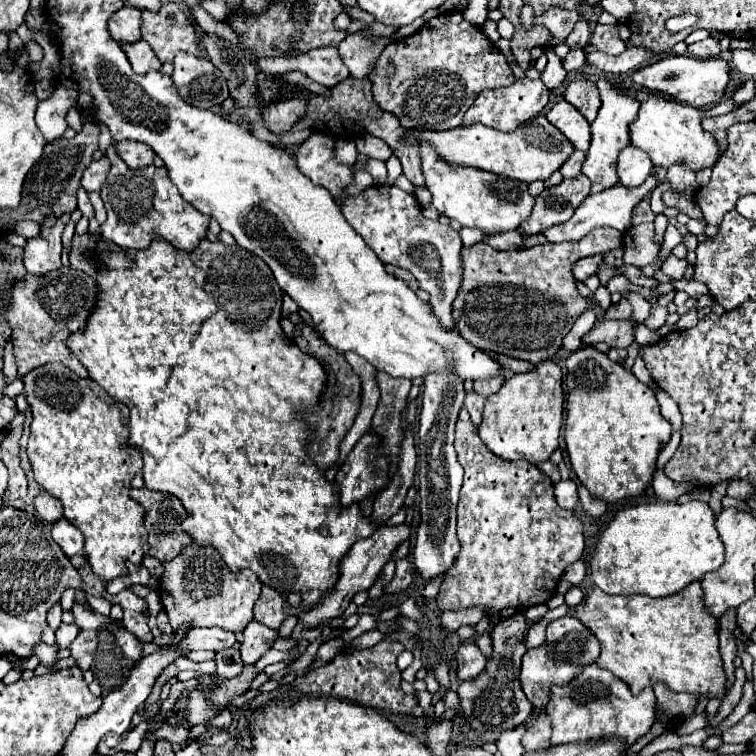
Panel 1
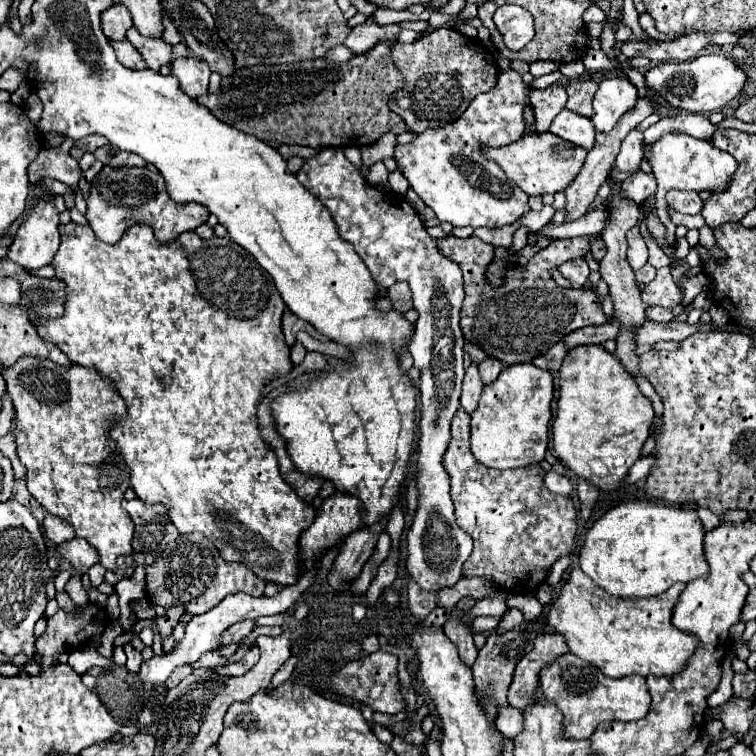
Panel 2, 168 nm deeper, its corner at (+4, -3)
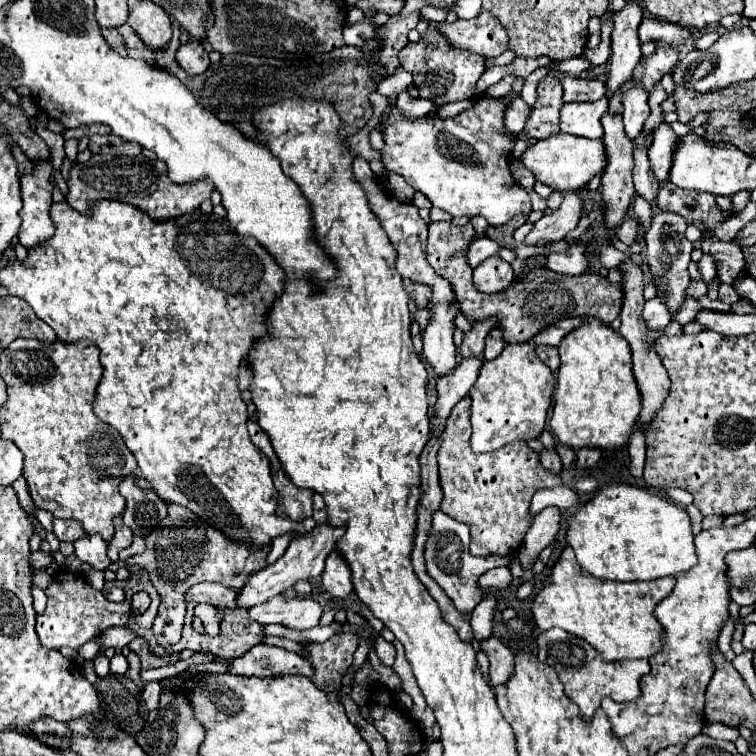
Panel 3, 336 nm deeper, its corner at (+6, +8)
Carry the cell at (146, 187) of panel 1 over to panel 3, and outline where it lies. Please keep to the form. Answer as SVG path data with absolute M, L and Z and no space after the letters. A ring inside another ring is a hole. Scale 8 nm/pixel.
M95 154L85 164L73 164L69 172L69 194L65 196L67 204L81 214L89 214L91 204L99 200L117 200L139 210L147 212L155 220L177 218L199 208L201 202L211 198L213 184L209 180L197 180L191 184L175 184L167 176L167 168L161 160L149 160L145 156L111 156Z

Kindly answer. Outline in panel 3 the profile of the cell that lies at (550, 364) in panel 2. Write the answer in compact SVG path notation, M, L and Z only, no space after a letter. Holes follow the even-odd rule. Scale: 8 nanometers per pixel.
M535 344L535 352L537 352L537 356L539 356L553 372L557 372L557 368L559 368L559 356L557 356L557 348L555 348L555 346Z

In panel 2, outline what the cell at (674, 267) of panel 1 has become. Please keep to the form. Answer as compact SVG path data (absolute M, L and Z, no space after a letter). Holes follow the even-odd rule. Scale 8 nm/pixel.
M663 135L657 143L645 145L645 155L649 157L649 163L653 167L653 173L657 181L657 191L655 193L657 213L660 221L667 227L667 241L675 241L675 223L671 221L667 211L665 195L671 189L679 191L709 191L709 193L719 193L727 191L735 169L737 161L733 155L719 151L713 147L711 141L695 139L691 135Z

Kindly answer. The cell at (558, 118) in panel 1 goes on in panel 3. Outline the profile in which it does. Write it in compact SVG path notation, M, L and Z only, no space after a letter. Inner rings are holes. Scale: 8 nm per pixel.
M603 96L597 102L571 102L563 104L559 126L561 132L583 136L583 138L601 138L601 116L607 112L607 98Z

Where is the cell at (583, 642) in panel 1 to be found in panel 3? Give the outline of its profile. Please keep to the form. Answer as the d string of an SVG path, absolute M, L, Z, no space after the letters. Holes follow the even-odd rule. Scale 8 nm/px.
M491 636L489 640L481 642L483 652L487 652L489 656L489 676L491 676L491 684L505 684L505 678L509 678L513 674L513 664L515 664L515 654L509 646L505 646L499 638Z

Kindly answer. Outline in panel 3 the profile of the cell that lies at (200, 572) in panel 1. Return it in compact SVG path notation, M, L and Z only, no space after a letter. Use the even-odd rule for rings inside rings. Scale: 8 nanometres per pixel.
M169 506L167 518L145 538L145 544L147 550L139 556L131 556L129 564L139 564L141 568L145 568L149 580L161 594L159 614L153 622L153 632L161 646L171 646L181 638L185 616L183 594L187 592L189 586L197 582L219 582L225 584L227 588L239 590L253 572L267 566L265 558L271 550L267 546L263 550L251 552L245 546L231 542L227 536L207 526L197 514L193 514L183 506Z

